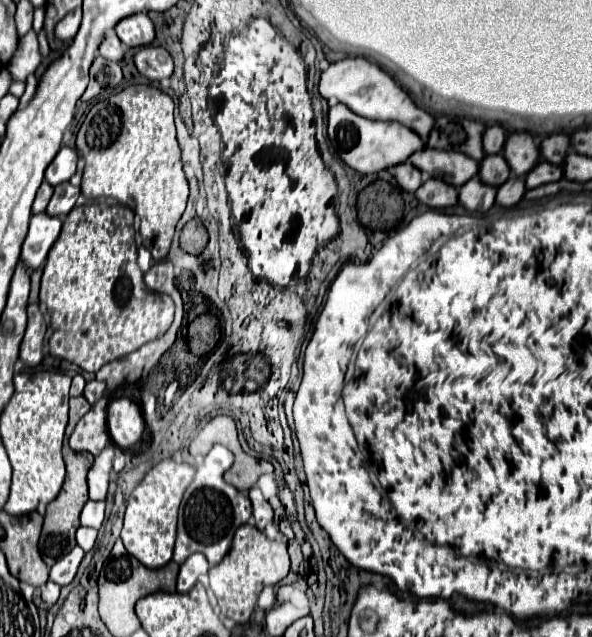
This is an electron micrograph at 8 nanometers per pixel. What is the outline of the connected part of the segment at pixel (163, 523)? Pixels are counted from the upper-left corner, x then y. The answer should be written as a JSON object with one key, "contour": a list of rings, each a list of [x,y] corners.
{"contour":[[[163,459],[157,463],[143,481],[135,487],[127,501],[125,525],[121,539],[125,549],[139,559],[149,569],[159,569],[167,565],[173,557],[173,543],[176,540],[179,505],[187,485],[195,477],[195,467],[189,463],[175,463],[173,459]]]}

